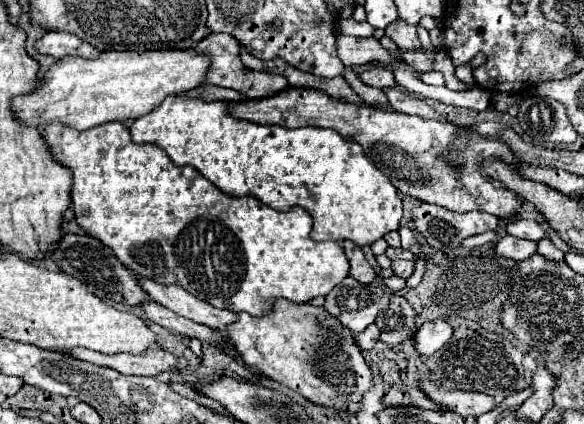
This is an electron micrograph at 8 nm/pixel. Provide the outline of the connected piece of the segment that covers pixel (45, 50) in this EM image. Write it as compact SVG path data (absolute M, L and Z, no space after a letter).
M49 31L45 33L37 43L35 49L43 55L53 55L57 59L63 59L67 55L79 55L79 57L99 57L101 51L97 51L93 45L85 43L83 39L75 37L73 33L65 31Z

